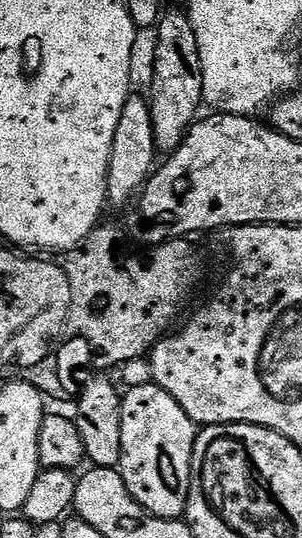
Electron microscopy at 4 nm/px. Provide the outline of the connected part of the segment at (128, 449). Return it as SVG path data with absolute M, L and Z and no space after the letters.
M157 384L127 389L120 402L122 418L122 458L120 459L120 477L126 482L132 497L148 511L151 516L163 520L179 520L188 510L188 487L192 477L192 451L198 435L197 425L174 402L174 398Z

